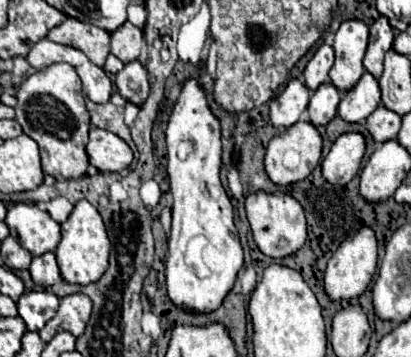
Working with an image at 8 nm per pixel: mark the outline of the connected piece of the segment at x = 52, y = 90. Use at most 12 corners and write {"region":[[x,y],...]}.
{"region":[[74,67],[20,85],[16,121],[44,173],[82,177],[90,115]]}

